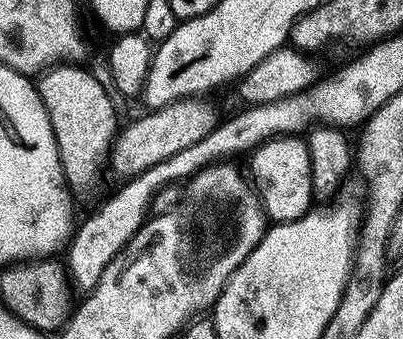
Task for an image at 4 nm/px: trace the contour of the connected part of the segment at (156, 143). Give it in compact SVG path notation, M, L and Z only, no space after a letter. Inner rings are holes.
M203 98L175 100L163 108L144 111L144 116L137 117L124 128L122 125L111 146L109 168L119 178L130 178L149 166L157 166L157 162L165 162L165 158L177 154L177 150L185 150L185 146L201 142L201 138L213 131L217 123L217 115L213 109L207 108L205 101Z

